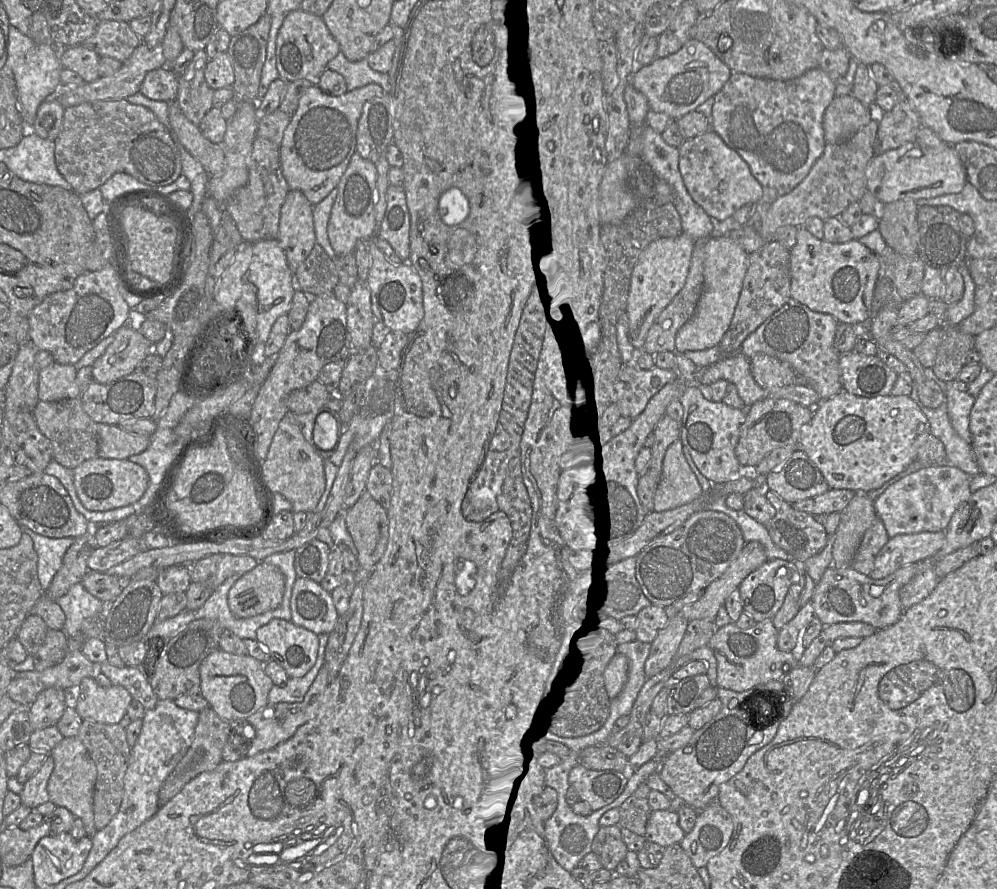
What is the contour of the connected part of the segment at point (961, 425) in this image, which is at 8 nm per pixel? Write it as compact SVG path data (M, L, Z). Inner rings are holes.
M954 381L944 383L947 387L947 412L952 427L964 441L971 444L970 413L976 401L976 397L968 392L962 392L955 388Z

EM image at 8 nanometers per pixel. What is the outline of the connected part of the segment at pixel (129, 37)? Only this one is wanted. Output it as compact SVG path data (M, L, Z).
M103 20L99 21L96 32L81 45L100 57L111 57L125 62L143 38L139 37L129 26L129 22Z

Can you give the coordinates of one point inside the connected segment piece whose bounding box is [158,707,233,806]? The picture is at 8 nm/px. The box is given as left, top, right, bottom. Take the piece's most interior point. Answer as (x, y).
(211, 734)

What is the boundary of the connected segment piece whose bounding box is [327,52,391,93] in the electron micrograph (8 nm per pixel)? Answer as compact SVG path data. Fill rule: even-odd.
M342 52L327 64L327 69L341 74L346 82L346 89L352 91L370 83L378 84L385 93L390 93L391 85L388 73L381 73L370 68L367 58L356 62L347 60Z

